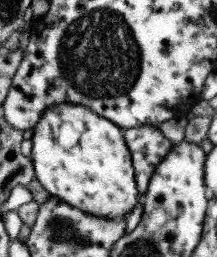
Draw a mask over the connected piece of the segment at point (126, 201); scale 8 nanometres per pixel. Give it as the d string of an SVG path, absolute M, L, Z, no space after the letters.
M69 102L51 104L49 108L45 108L33 131L33 136L30 138L33 142L30 158L33 161L34 175L52 196L61 198L83 212L107 220L115 218L121 220L123 216L127 217L141 201L132 157L123 137L123 129L109 119L105 119L105 116L97 115L89 108Z

